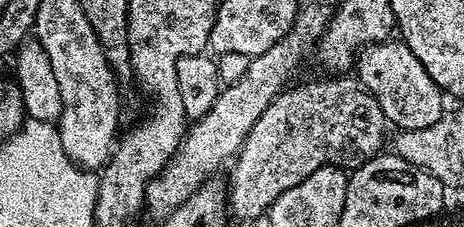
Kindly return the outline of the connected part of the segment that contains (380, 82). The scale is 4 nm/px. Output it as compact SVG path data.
M401 40L375 42L363 49L356 58L356 77L376 96L387 123L398 130L423 130L444 117L444 95L420 60Z

